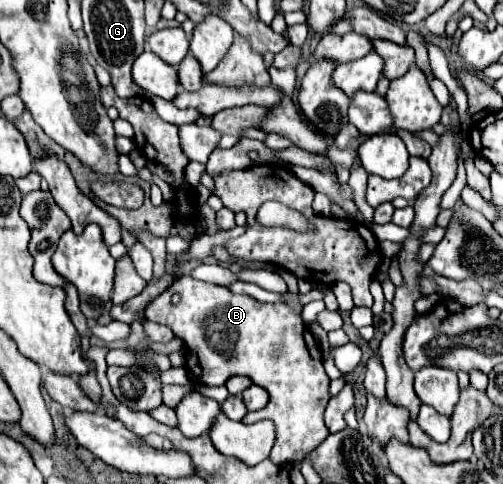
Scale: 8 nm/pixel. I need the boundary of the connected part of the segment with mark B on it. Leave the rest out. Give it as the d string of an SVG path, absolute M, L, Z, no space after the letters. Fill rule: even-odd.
M179 278L147 306L145 314L147 320L169 326L175 336L187 344L189 354L185 354L185 364L199 376L201 384L219 386L225 384L227 378L239 374L249 376L271 394L267 408L248 412L242 422L255 424L265 418L275 422L277 442L269 456L273 464L301 462L305 454L327 438L329 430L323 422L323 412L331 398L331 380L325 374L323 352L309 328L283 302L267 304L247 294L233 294L225 286ZM173 294L181 296L179 304L171 304ZM265 336L275 336L275 346L271 346L269 340L265 342Z

